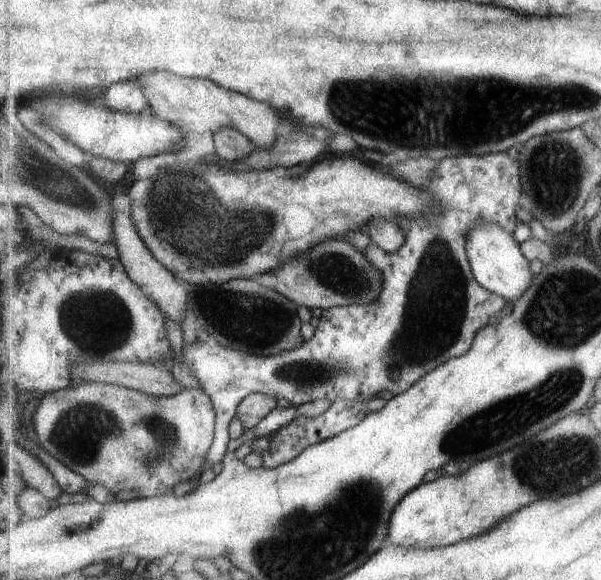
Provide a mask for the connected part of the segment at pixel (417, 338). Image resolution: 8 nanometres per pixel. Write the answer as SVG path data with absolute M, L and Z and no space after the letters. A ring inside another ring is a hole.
M507 152L442 159L432 183L425 189L442 199L442 219L438 223L430 223L426 219L402 217L398 221L408 237L408 243L400 251L390 253L376 243L364 251L370 263L374 263L374 267L386 275L386 289L374 303L323 310L316 335L302 347L280 355L252 355L234 351L213 340L201 341L198 337L190 346L183 348L182 357L172 351L168 357L156 361L156 366L166 365L171 371L180 363L189 366L202 388L212 396L218 410L218 423L217 439L210 451L210 468L218 461L225 461L230 445L230 423L238 414L241 401L250 394L263 393L276 399L284 397L296 407L319 399L330 399L332 403L340 399L367 402L376 399L376 395L382 391L392 391L397 396L412 389L420 379L436 371L443 363L470 353L478 334L500 317L507 299L486 289L477 279L468 252L470 229L478 223L498 223L513 235L519 222L516 211L522 207L522 194L525 193L520 159L512 159ZM392 366L399 368L393 376L390 374Z

